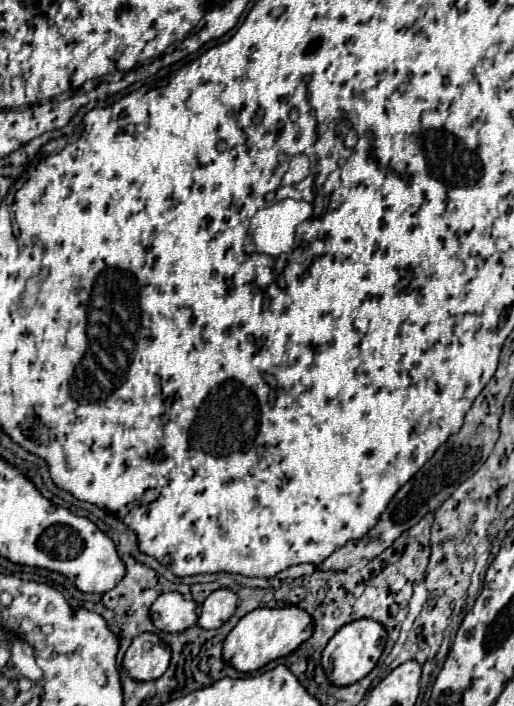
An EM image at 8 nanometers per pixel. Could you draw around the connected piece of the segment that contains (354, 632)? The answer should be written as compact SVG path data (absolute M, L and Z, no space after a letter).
M359 619L359 621L351 621L347 625L343 625L327 643L327 647L323 649L323 671L327 673L329 681L337 687L347 687L357 683L359 679L363 679L377 663L377 659L383 653L383 645L387 639L387 631L381 623L373 621L373 619Z

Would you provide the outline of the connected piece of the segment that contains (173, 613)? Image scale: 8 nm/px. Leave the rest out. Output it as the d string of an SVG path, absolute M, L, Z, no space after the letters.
M161 593L153 603L153 607L149 609L149 613L151 613L153 625L167 633L185 631L185 627L191 627L197 623L197 603L193 599L185 599L181 593Z

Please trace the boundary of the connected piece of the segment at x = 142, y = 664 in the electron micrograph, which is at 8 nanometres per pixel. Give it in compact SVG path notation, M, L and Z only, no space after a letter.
M141 633L129 645L123 669L135 681L153 681L167 671L169 659L171 647L167 643L163 643L155 633Z

